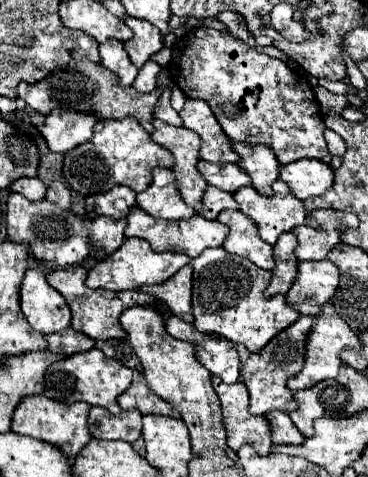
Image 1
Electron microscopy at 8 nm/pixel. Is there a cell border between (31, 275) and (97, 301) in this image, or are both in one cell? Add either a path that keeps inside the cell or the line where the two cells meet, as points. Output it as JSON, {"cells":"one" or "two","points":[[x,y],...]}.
{"cells":"two","points":[[46,272],[48,284],[53,289],[56,289],[68,303],[71,310],[70,327]]}

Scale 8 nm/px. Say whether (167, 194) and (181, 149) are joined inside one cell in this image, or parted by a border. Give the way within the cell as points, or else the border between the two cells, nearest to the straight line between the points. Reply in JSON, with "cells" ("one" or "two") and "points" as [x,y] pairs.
{"cells":"two","points":[[171,169],[175,178],[176,188],[180,191],[182,200],[196,212]]}

